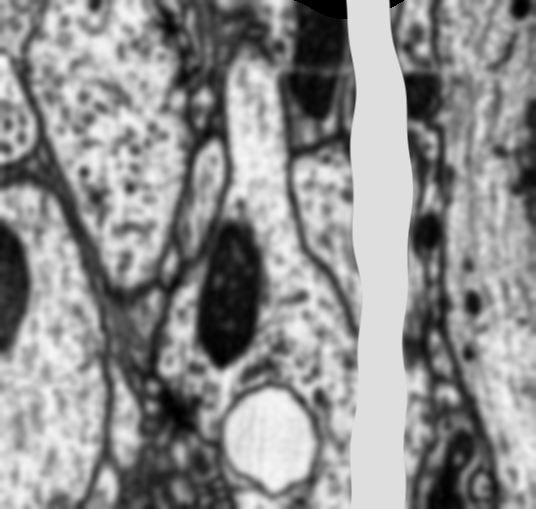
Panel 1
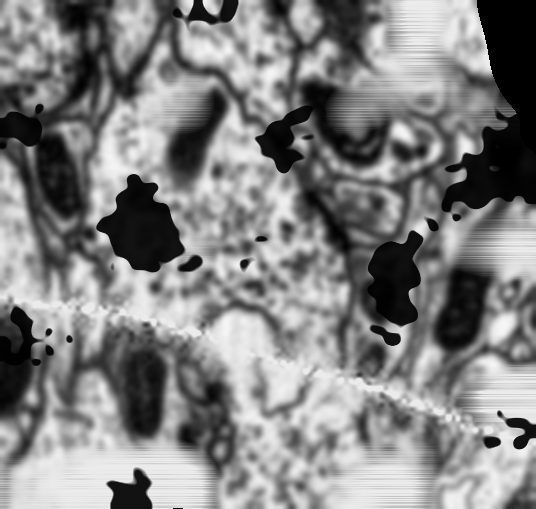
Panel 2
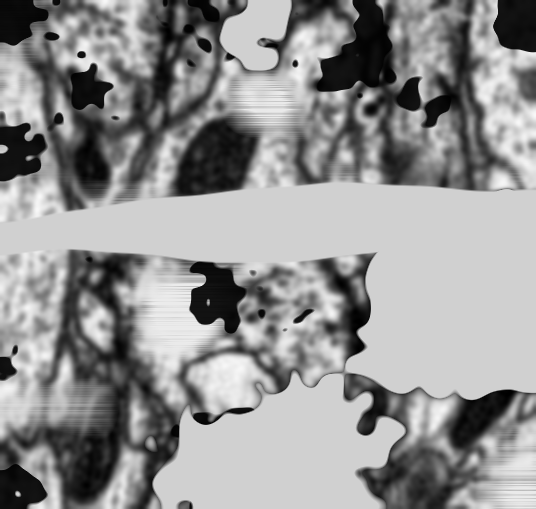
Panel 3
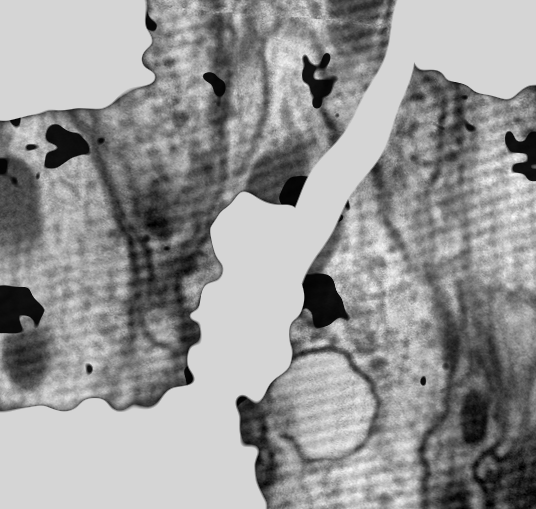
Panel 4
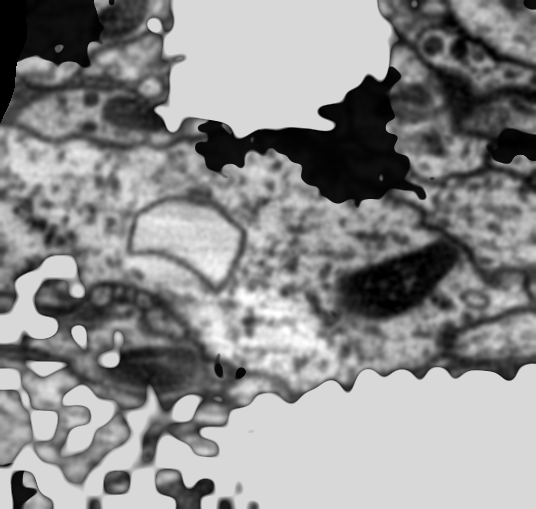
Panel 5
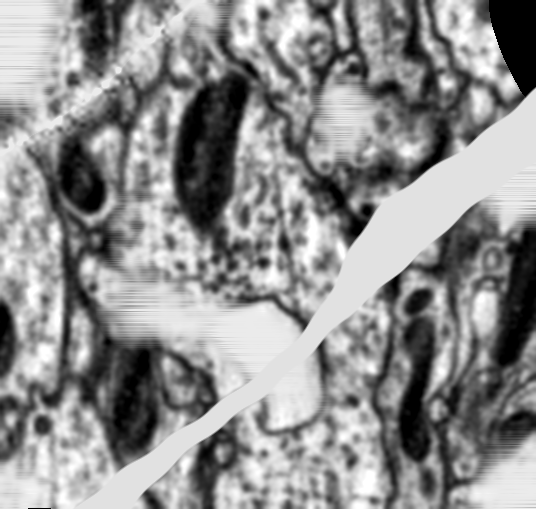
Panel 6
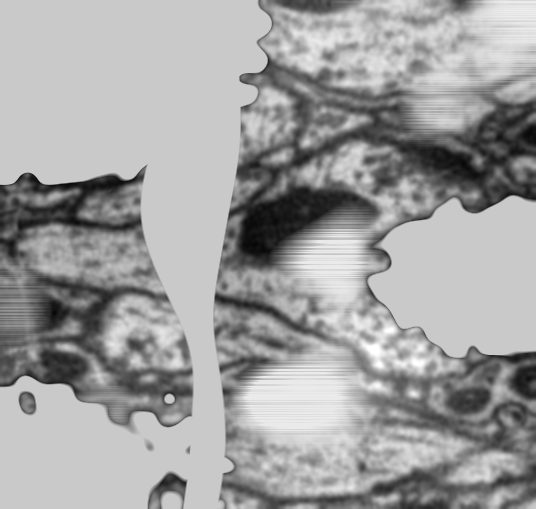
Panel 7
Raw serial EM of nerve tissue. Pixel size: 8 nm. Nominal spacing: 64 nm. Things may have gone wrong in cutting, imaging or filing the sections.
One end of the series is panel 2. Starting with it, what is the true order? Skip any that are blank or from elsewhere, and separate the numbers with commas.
2, 5, 6, 3, 4, 7, 1

